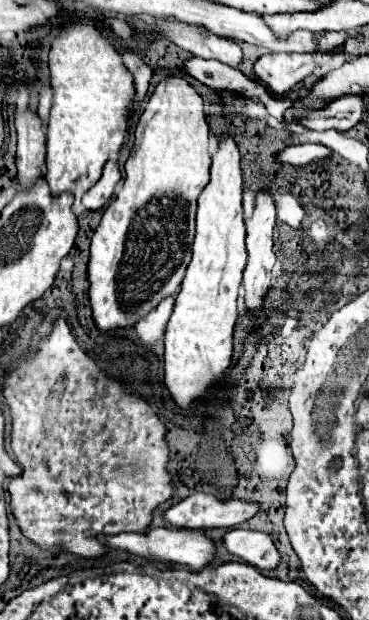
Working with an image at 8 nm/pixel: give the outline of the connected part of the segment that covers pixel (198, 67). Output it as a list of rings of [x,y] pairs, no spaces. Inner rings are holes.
[[[193,57],[185,63],[185,69],[189,75],[193,75],[195,79],[199,79],[201,83],[205,83],[207,87],[215,91],[231,91],[235,95],[243,95],[247,99],[265,103],[269,109],[269,115],[273,115],[279,123],[283,123],[283,111],[291,107],[291,101],[293,101],[291,97],[275,99],[263,85],[251,81],[239,69],[229,67],[221,61],[207,61],[207,59]]]

